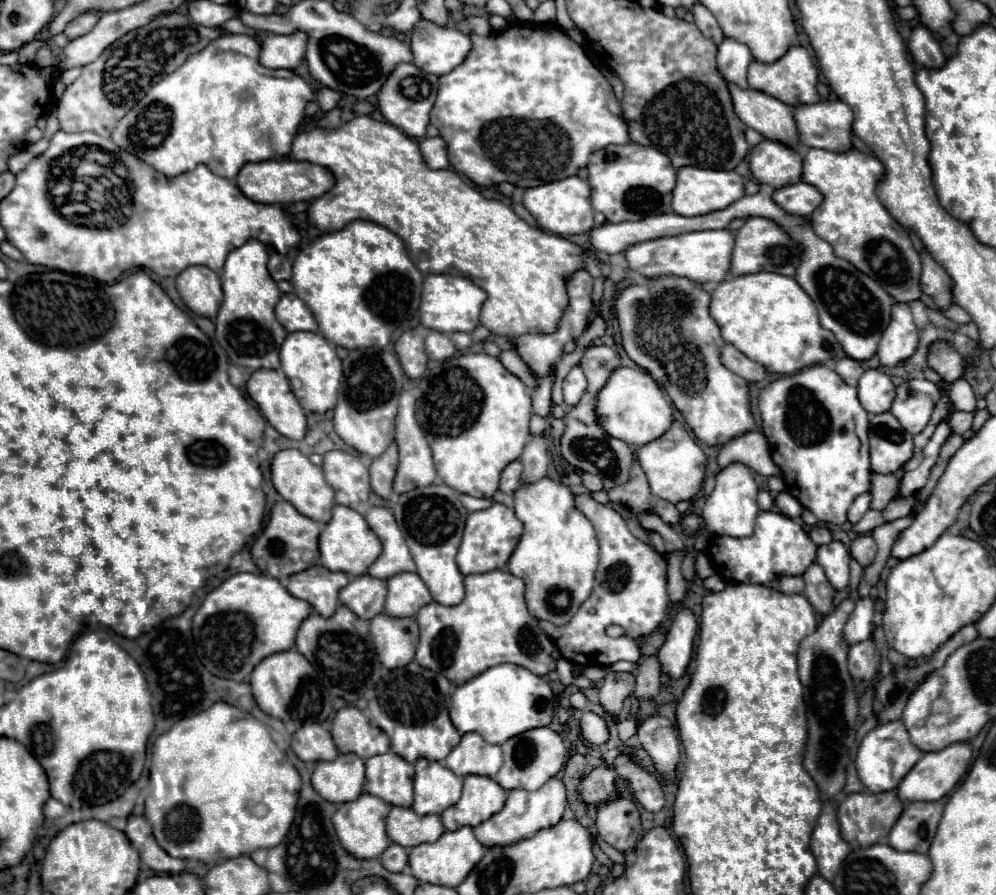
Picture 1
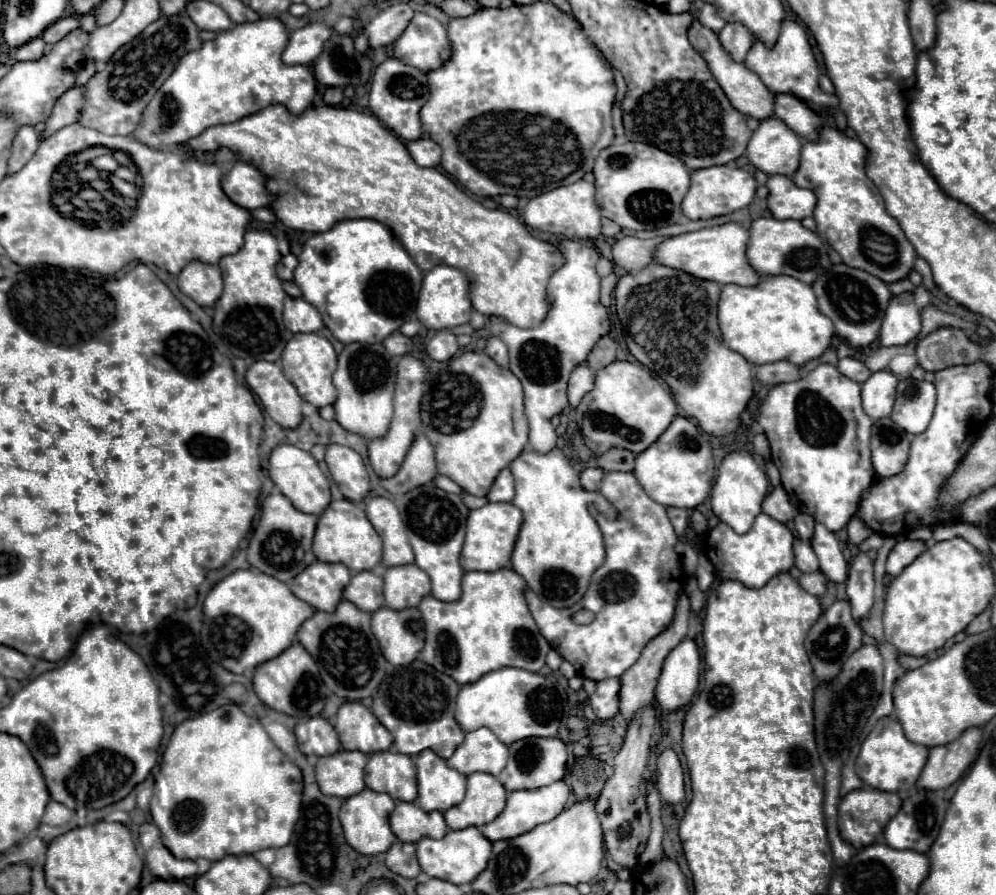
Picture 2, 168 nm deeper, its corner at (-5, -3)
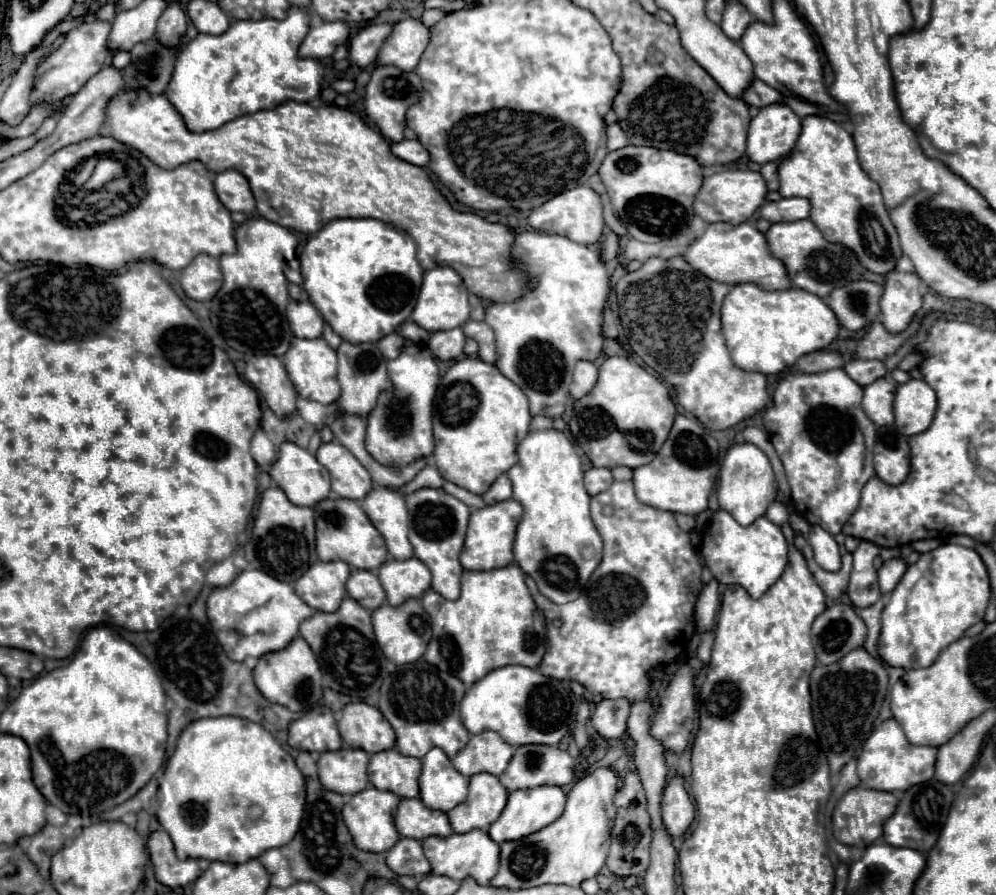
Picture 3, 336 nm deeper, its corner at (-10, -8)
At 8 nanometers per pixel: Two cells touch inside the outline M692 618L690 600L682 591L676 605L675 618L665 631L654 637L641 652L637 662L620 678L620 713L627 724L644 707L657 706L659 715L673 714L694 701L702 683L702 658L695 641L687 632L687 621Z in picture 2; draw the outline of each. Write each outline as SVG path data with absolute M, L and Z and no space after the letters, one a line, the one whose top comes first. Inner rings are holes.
M682 591L676 605L675 618L673 618L671 625L669 625L665 631L662 631L660 635L654 637L653 640L645 646L639 659L637 659L637 662L629 667L620 678L620 713L625 721L627 721L627 724L630 724L633 721L635 714L637 714L640 709L644 709L644 707L652 707L656 704L655 688L663 668L663 663L671 650L677 647L683 639L689 637L690 630L687 632L687 621L689 621L689 617L692 618L690 600L688 599L688 595L684 594Z
M689 636L667 655L655 688L659 715L673 714L694 701L702 683L703 662L699 651Z

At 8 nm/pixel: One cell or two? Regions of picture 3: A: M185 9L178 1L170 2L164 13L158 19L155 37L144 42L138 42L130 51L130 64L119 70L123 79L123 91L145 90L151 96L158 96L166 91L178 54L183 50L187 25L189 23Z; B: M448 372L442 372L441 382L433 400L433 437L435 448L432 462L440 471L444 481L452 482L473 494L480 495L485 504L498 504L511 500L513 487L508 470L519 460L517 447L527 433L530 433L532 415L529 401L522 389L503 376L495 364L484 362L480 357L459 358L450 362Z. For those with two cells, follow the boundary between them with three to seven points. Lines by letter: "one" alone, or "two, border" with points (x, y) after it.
A: two, border (154, 37), (161, 43), (170, 46), (176, 46), (182, 42)
B: two, border (507, 473), (502, 473), (482, 496)

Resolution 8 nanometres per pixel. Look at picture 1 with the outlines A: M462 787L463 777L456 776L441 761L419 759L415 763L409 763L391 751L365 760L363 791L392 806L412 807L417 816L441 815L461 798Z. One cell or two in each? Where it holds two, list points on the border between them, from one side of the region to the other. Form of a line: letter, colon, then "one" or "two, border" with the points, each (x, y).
A: two, border (413, 763), (414, 774), (412, 777), (411, 806)

